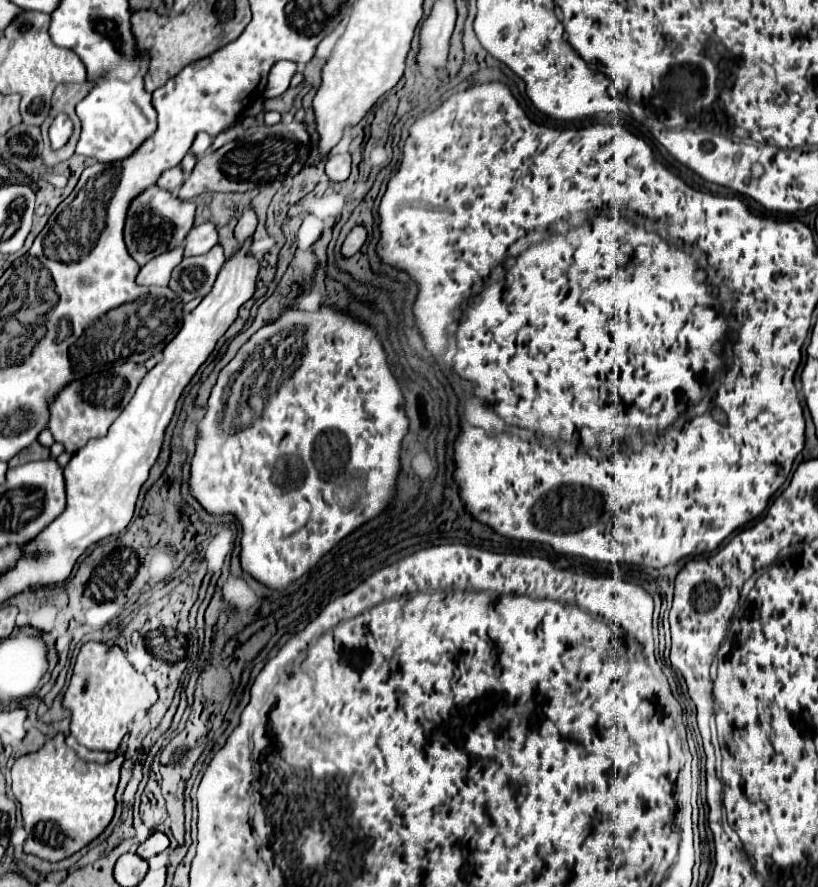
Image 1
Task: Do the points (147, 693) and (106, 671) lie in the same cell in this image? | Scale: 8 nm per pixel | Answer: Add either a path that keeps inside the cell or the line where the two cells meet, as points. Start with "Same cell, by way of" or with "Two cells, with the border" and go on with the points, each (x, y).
Same cell, by way of (116, 688)

